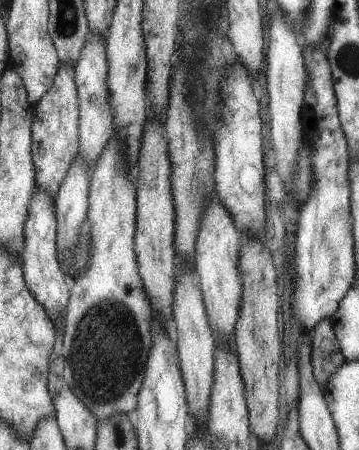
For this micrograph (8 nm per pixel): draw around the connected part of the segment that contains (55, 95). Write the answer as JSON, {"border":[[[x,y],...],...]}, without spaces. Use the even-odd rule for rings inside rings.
{"border":[[[59,63],[52,85],[36,103],[35,119],[31,123],[31,158],[35,160],[36,187],[53,198],[56,197],[58,185],[77,154],[78,113],[73,65]]]}

